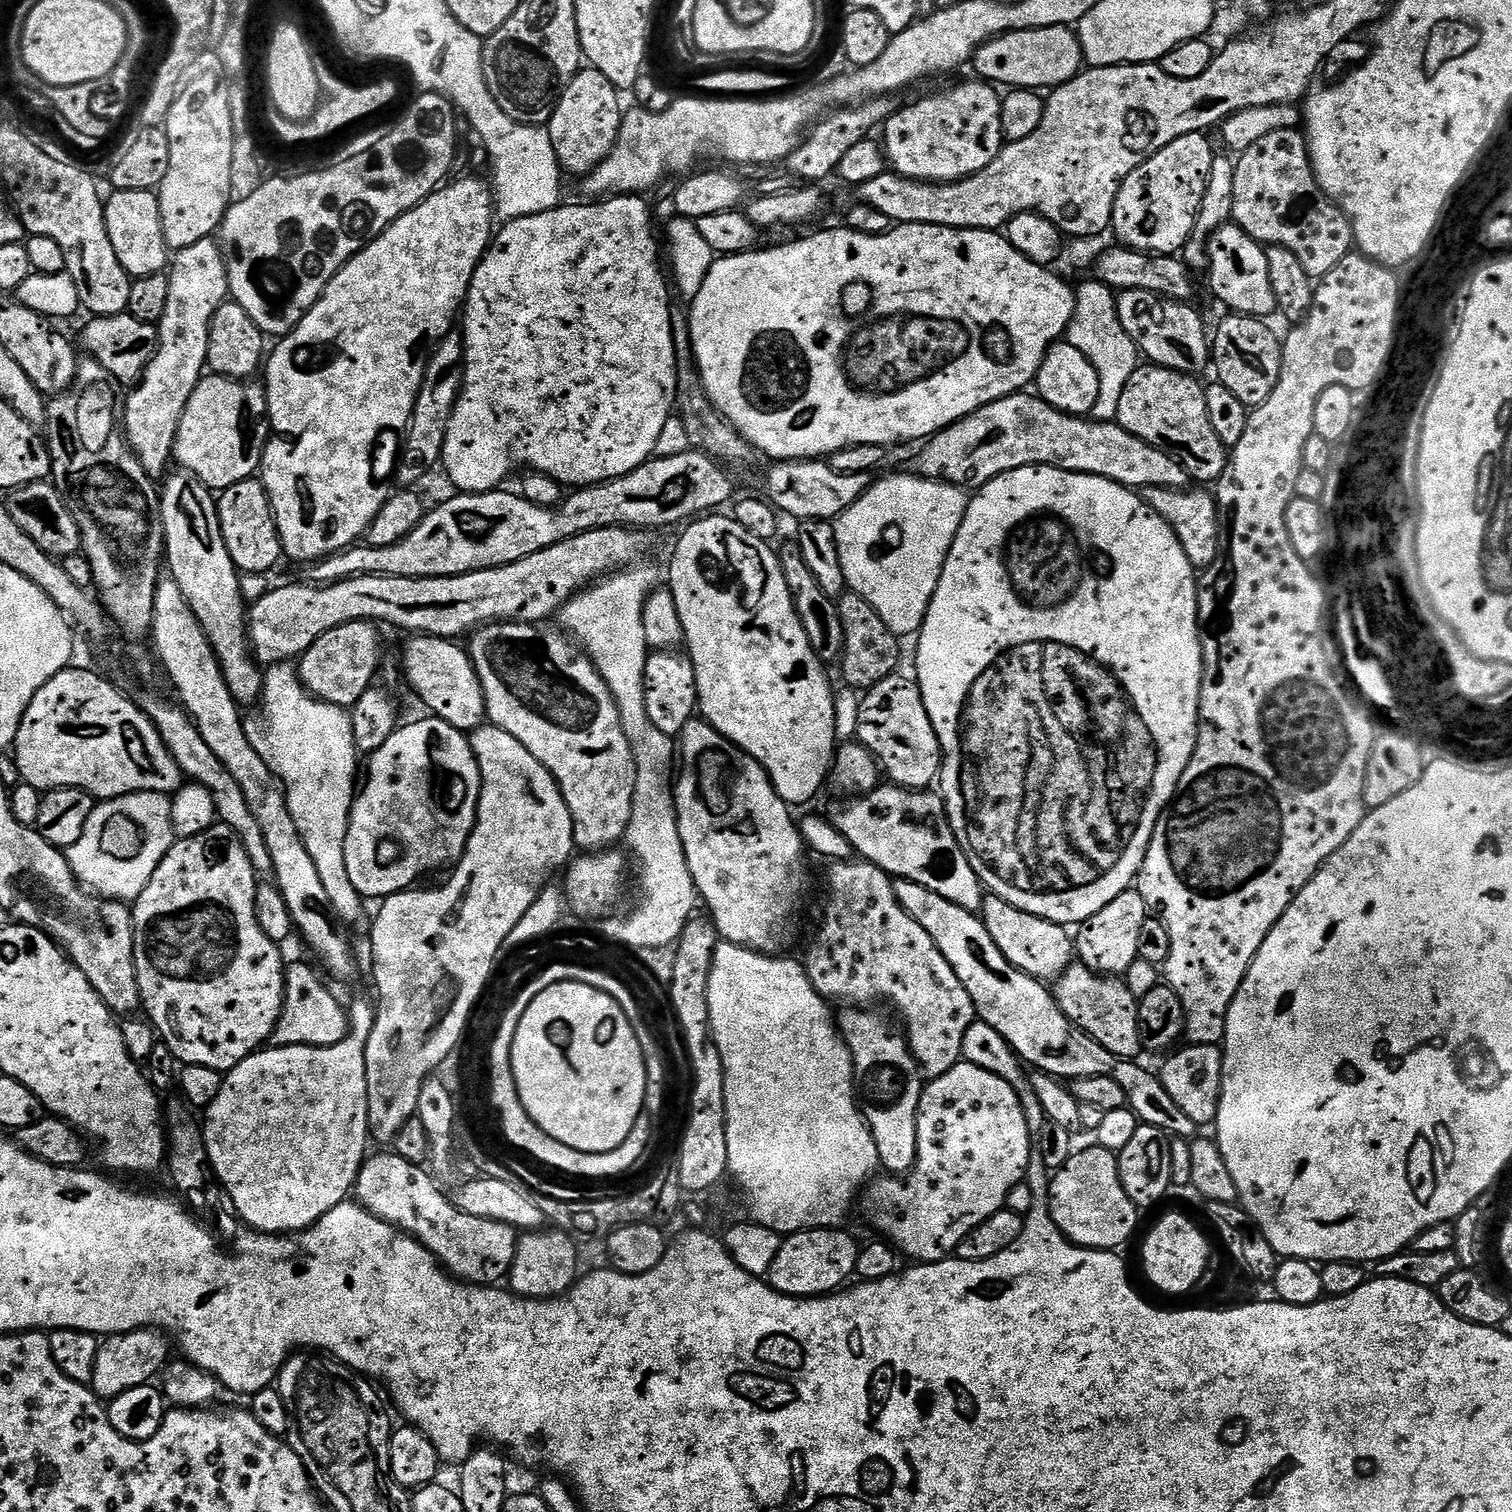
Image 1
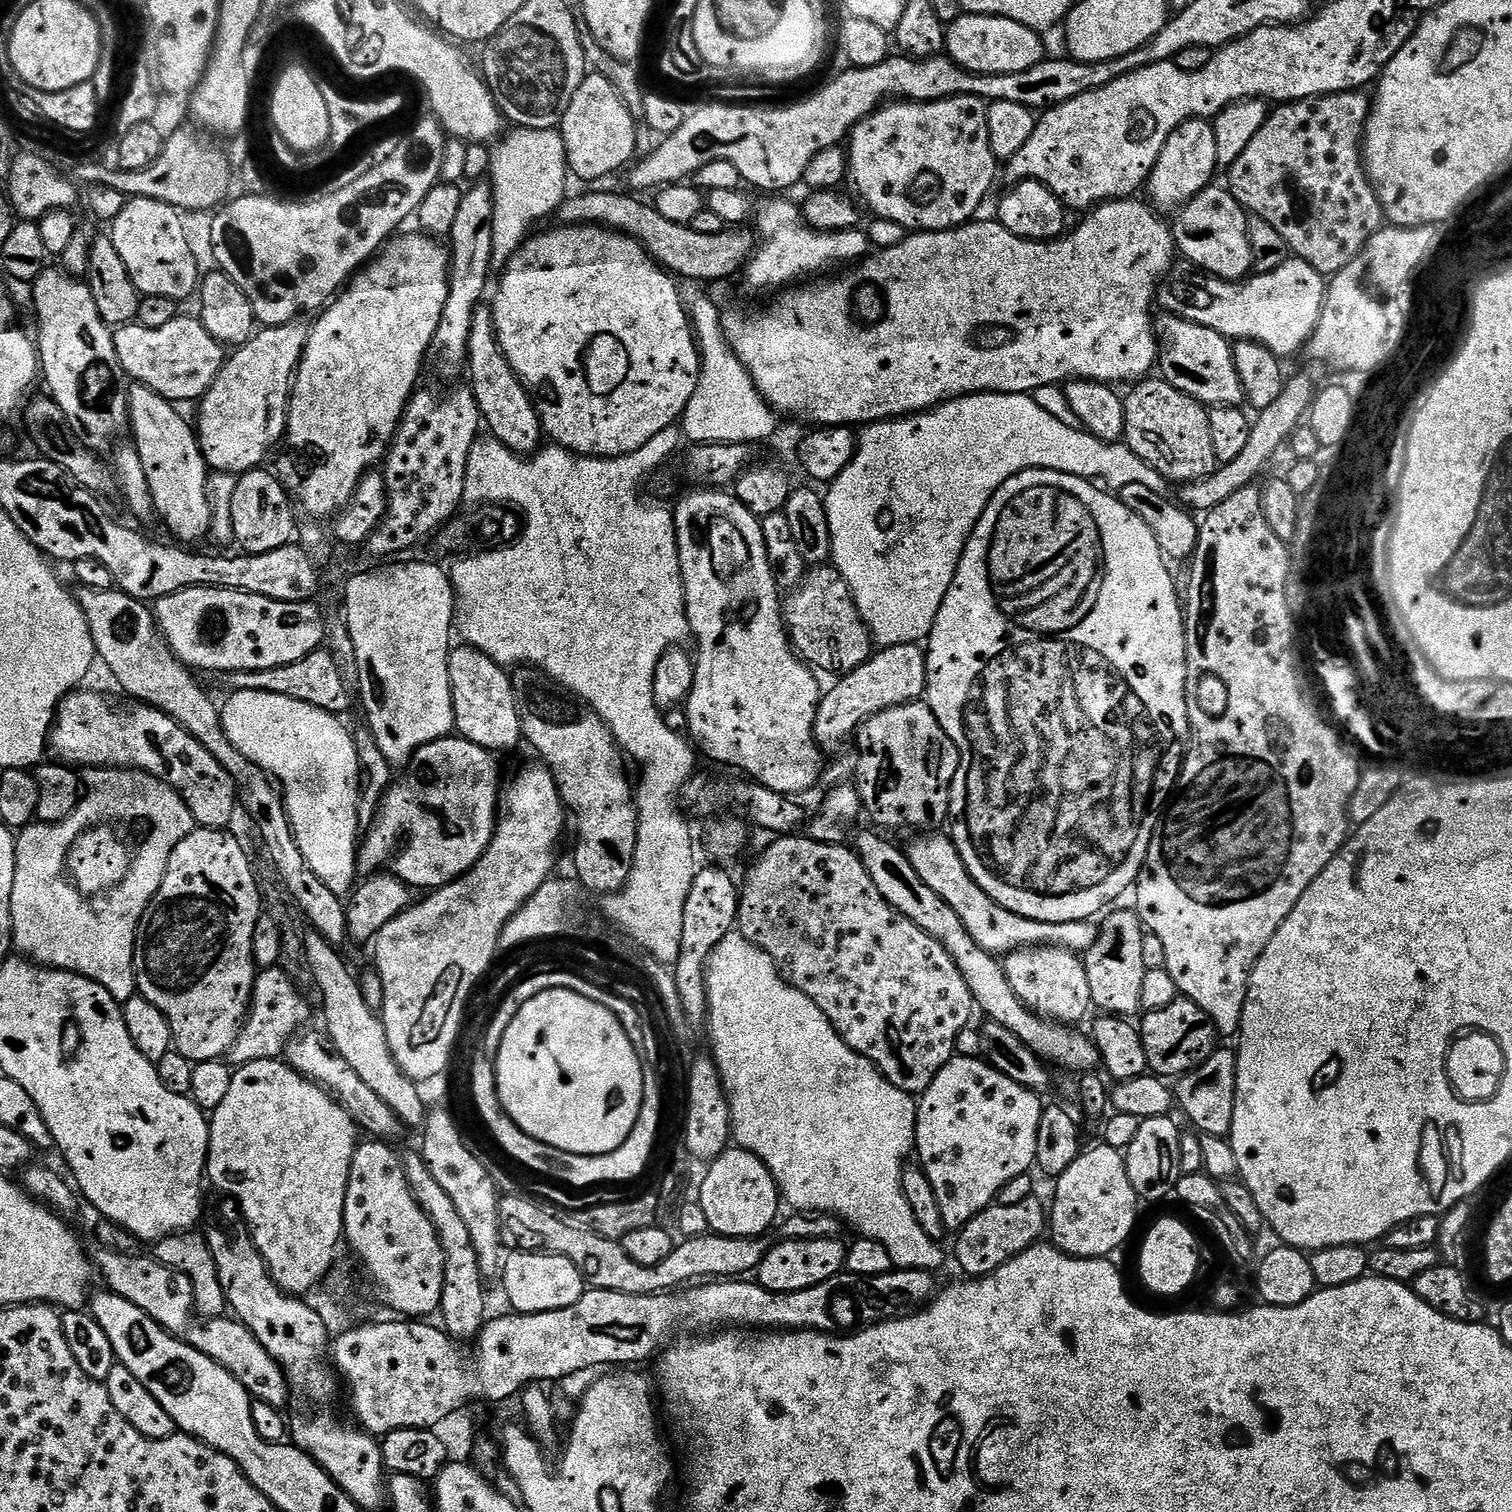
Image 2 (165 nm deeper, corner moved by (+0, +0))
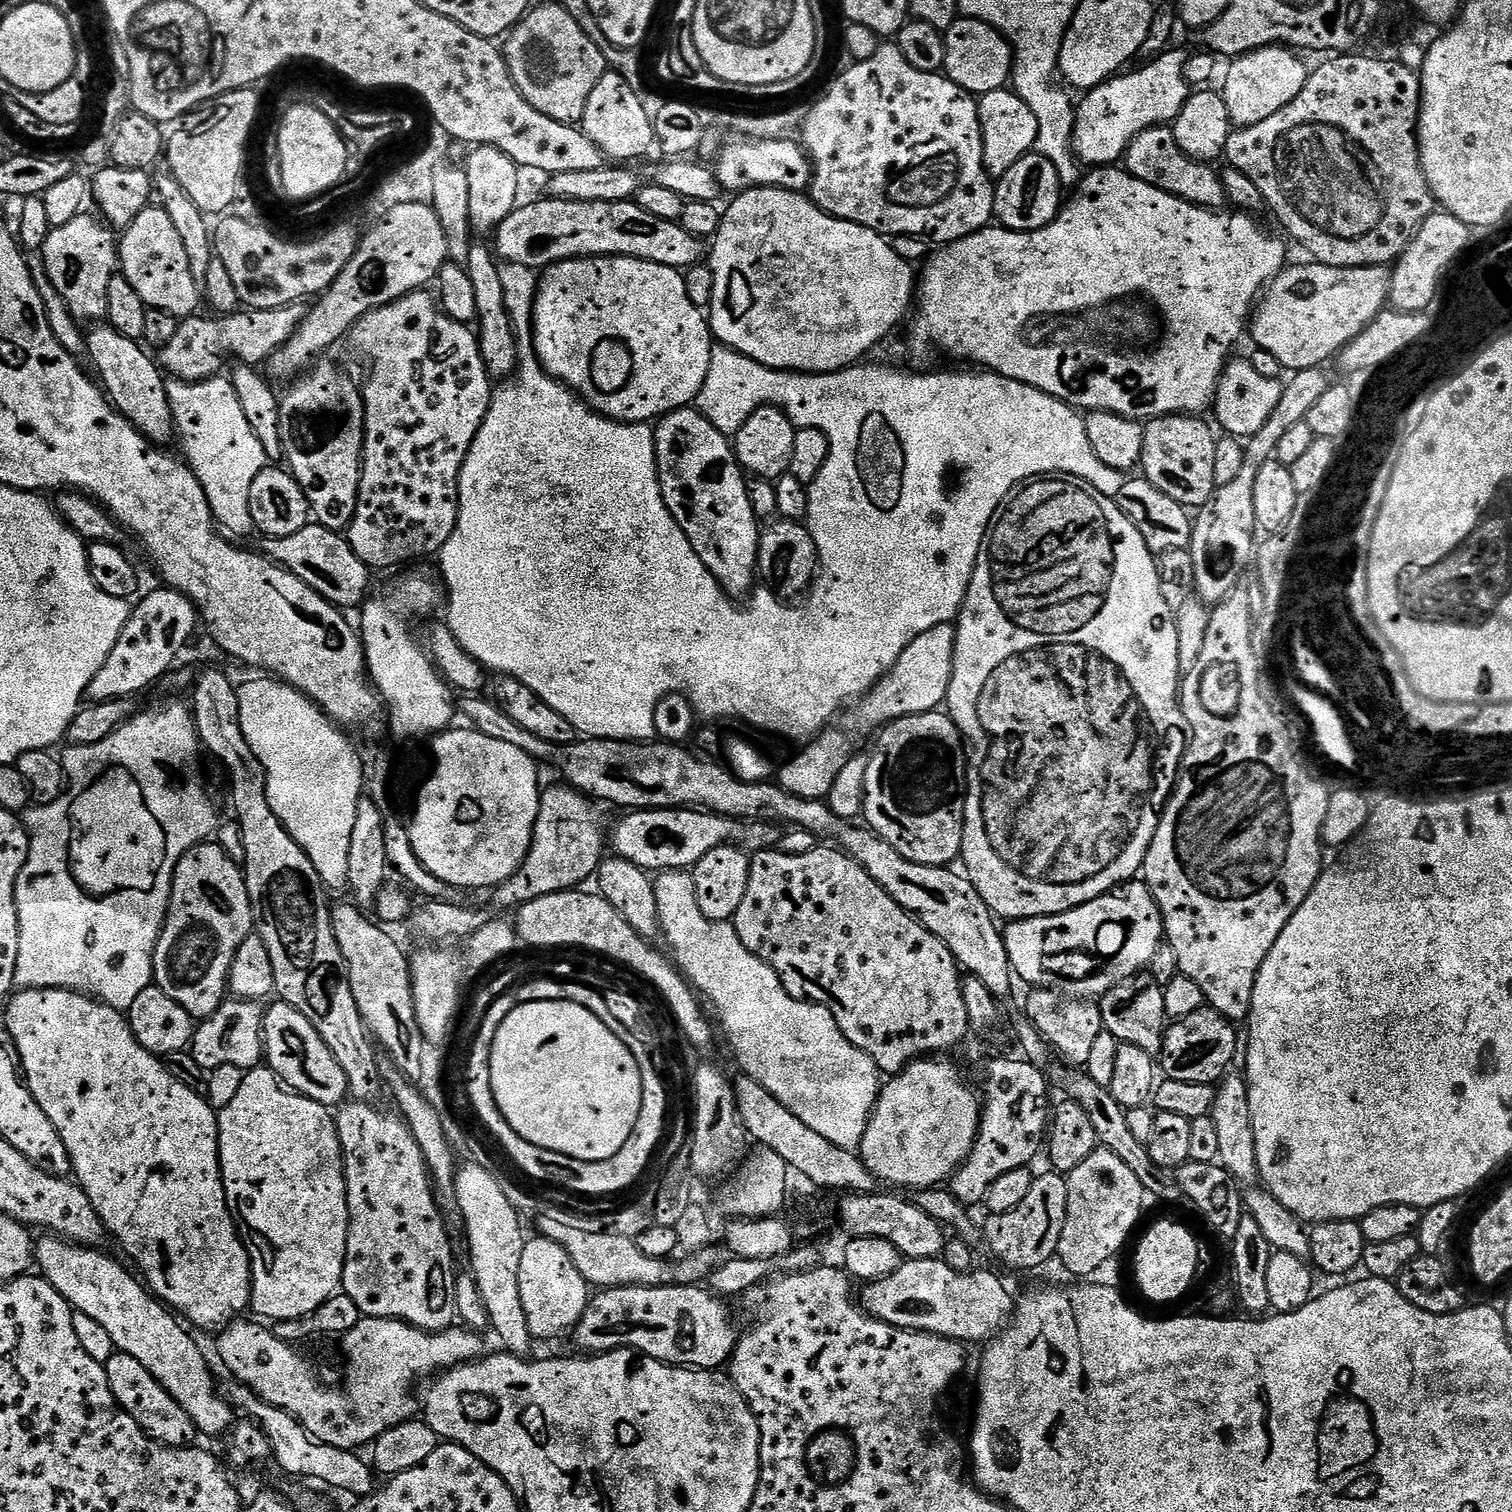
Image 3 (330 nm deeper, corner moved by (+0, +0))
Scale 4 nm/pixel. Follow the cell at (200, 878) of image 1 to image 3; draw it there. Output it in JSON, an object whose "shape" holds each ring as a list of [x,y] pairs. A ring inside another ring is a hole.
{"shape":[[[216,842],[196,844],[178,862],[172,876],[172,893],[168,899],[168,913],[164,916],[164,925],[154,950],[152,959],[152,979],[155,987],[161,988],[182,1010],[186,1010],[197,1021],[205,1020],[220,1009],[228,992],[228,975],[234,954],[238,946],[253,935],[252,903],[246,890],[244,870],[228,857],[228,852]]]}

